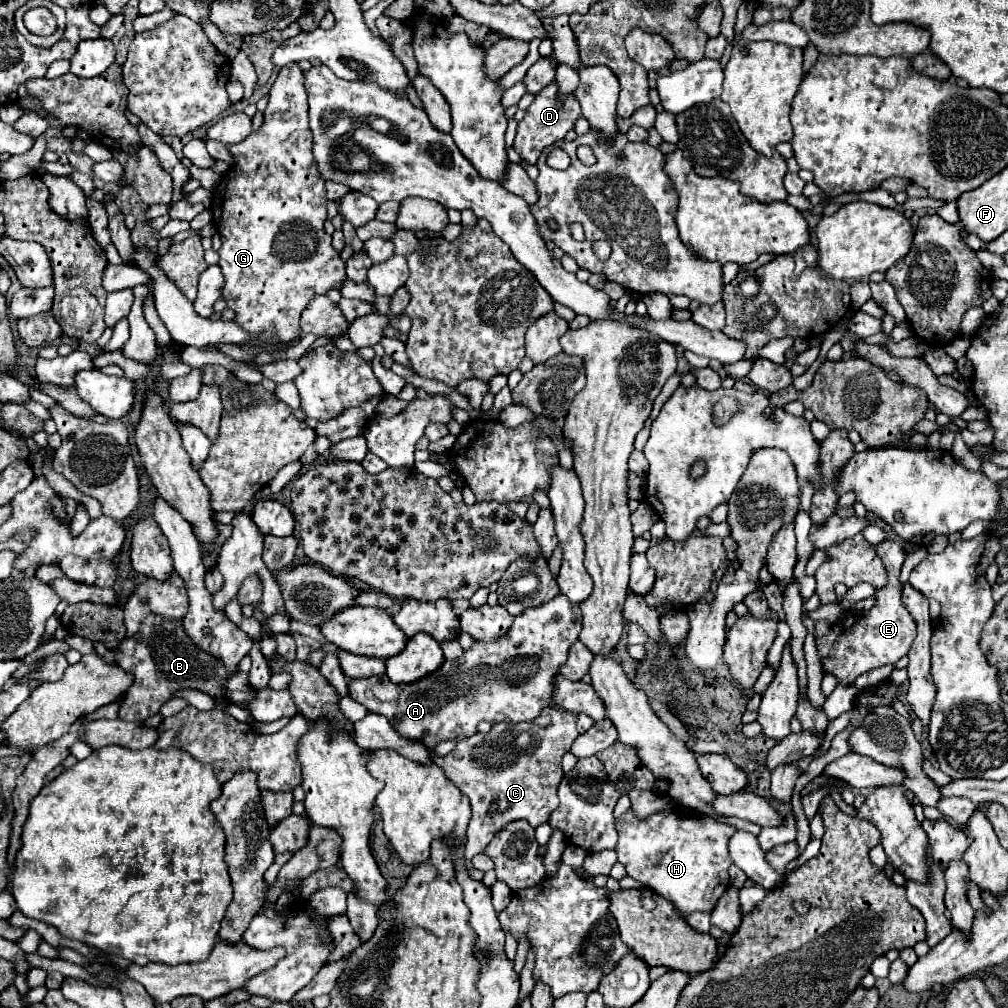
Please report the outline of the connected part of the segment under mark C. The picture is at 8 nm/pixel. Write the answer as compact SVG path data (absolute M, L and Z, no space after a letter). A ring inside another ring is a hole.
M549 707L537 721L527 721L521 725L493 725L489 735L473 735L469 741L457 743L457 747L445 755L433 755L433 761L445 771L445 775L469 797L473 817L467 829L465 859L471 877L483 879L471 867L471 857L481 853L501 825L517 819L527 819L533 827L545 823L549 815L557 809L557 787L563 779L561 759L571 749L579 731L575 727L577 715Z

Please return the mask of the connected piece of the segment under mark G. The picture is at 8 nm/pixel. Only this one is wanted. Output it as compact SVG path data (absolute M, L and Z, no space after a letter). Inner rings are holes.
M291 63L291 65L285 65L273 87L271 87L271 97L269 97L269 105L265 109L265 119L261 123L261 127L257 131L251 131L249 137L245 137L241 143L235 143L235 145L225 145L227 151L231 153L233 157L233 165L231 165L231 171L225 173L225 177L221 179L221 183L213 189L213 203L211 203L211 211L213 211L213 223L217 225L219 229L219 235L221 235L221 249L217 251L219 253L219 267L223 269L223 275L225 275L225 287L223 287L223 299L227 303L229 309L235 311L235 323L239 327L243 327L247 333L251 333L253 339L257 339L257 343L277 343L277 341L291 341L295 337L301 335L301 327L299 327L299 317L301 317L301 311L305 309L305 305L309 303L309 299L313 295L325 295L329 289L339 289L341 281L345 279L345 263L341 261L339 253L331 247L331 235L325 233L323 229L323 223L327 219L327 197L325 197L325 181L321 181L321 177L317 177L317 165L313 161L313 153L311 153L311 145L313 145L313 139L311 139L311 133L309 133L309 125L307 125L307 93L305 93L305 75L303 75L303 69L297 65L297 63Z

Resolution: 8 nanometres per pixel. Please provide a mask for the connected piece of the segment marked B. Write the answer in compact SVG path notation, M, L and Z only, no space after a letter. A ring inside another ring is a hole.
M161 615L147 617L137 637L121 641L121 645L115 649L115 661L119 667L133 675L133 685L123 695L119 709L119 719L123 721L141 721L157 715L159 707L169 701L177 689L183 687L199 689L209 695L221 695L225 689L229 699L241 707L245 707L245 701L253 695L247 673L239 671L233 675L233 679L227 679L223 665L215 657L201 653L201 649L189 641L189 637L183 633L181 621L169 621Z

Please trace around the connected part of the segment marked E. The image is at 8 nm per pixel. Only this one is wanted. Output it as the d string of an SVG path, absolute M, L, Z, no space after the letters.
M881 541L875 545L877 555L883 559L883 565L887 565L889 583L887 587L879 589L875 593L875 605L869 609L869 613L851 615L851 619L857 619L851 627L847 627L843 621L831 625L829 633L815 639L817 653L823 665L823 673L831 673L837 677L837 683L849 685L853 683L861 673L867 673L871 669L883 667L883 665L895 665L901 657L907 655L909 645L913 643L915 633L915 621L909 615L907 607L901 601L901 583L899 583L899 569L905 561L905 549L895 541Z

